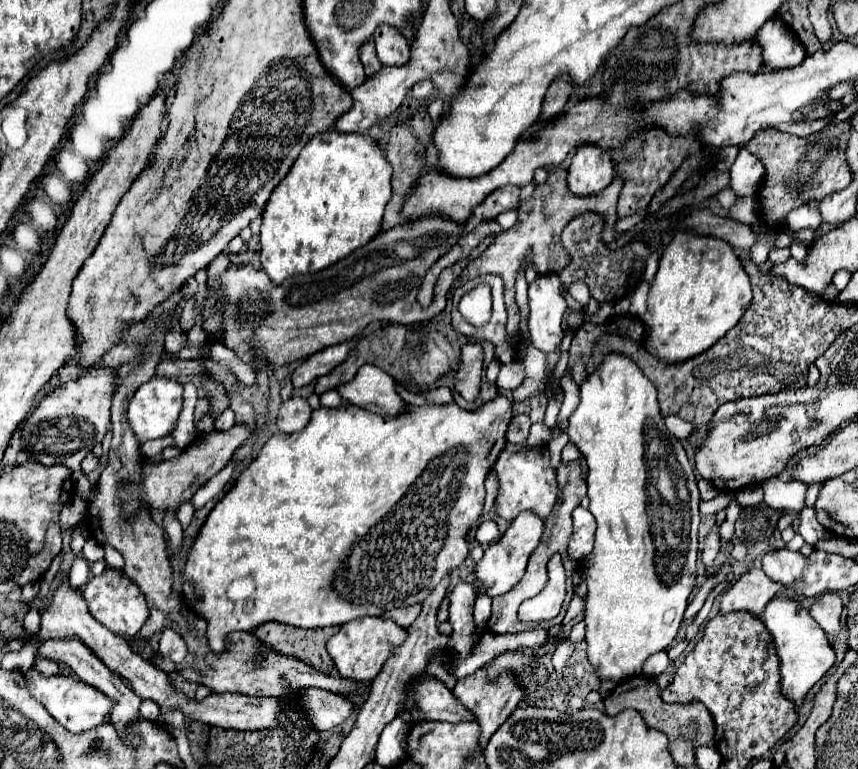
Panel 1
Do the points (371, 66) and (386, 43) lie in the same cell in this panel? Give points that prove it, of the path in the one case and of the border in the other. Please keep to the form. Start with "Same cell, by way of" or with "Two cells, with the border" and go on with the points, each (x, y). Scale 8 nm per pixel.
Two cells, with the border (374, 39), (377, 56), (379, 57), (379, 60), (382, 62), (382, 65), (384, 67)

